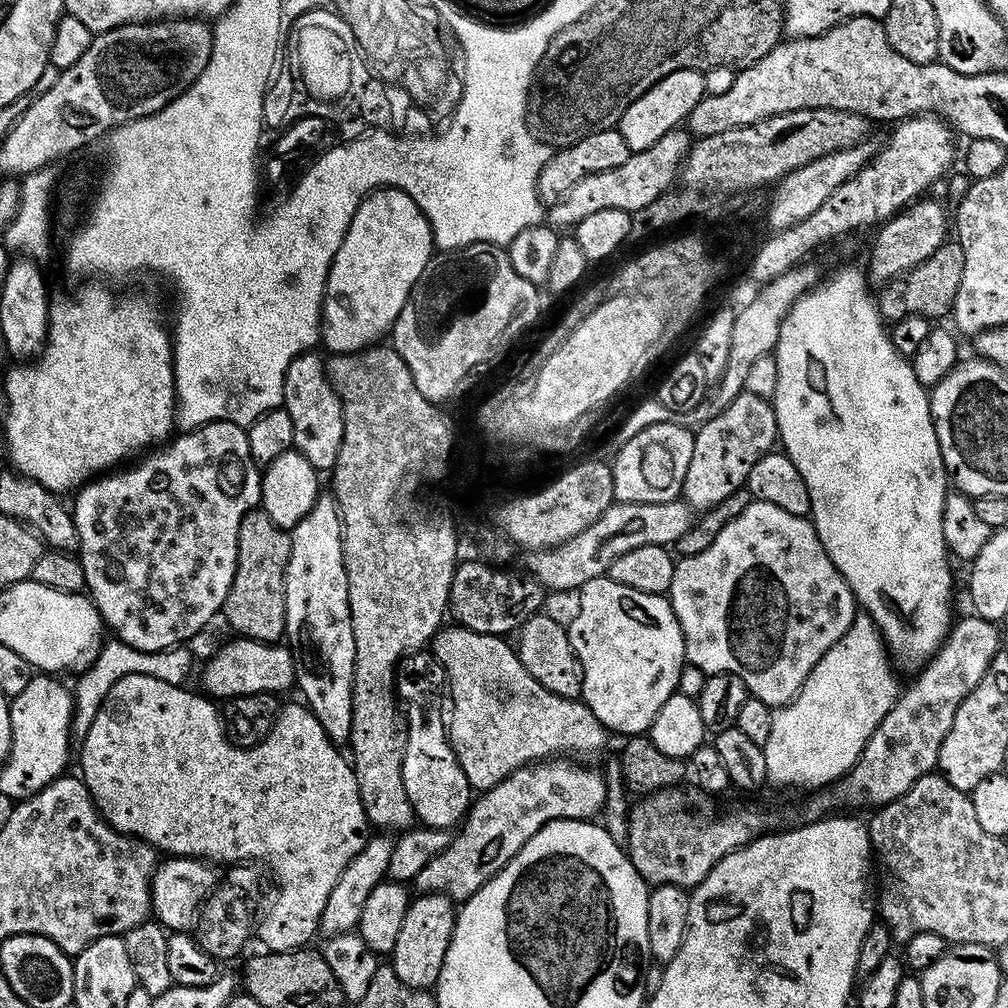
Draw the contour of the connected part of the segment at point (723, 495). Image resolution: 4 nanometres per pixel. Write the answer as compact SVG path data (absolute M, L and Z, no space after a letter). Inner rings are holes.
M740 395L724 413L699 425L700 432L695 433L694 458L690 462L690 474L686 474L684 483L683 499L685 501L689 500L694 507L703 507L704 510L718 507L720 503L726 501L726 498L730 498L732 494L747 485L751 472L759 460L773 451L772 443L777 443L778 440L776 417L771 411L760 412L759 404L760 400L756 396Z

